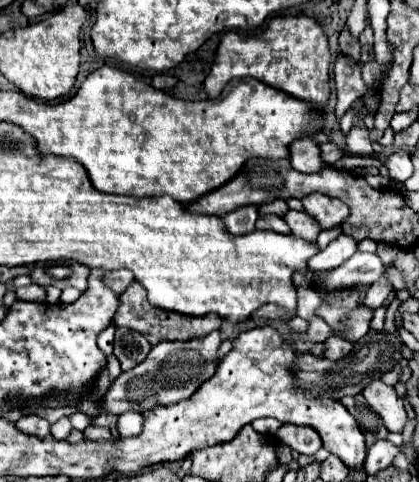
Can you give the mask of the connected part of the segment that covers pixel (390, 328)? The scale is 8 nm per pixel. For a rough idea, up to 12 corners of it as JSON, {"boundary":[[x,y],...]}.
{"boundary":[[391,301],[385,314],[384,330],[397,335],[395,313],[403,301]]}

